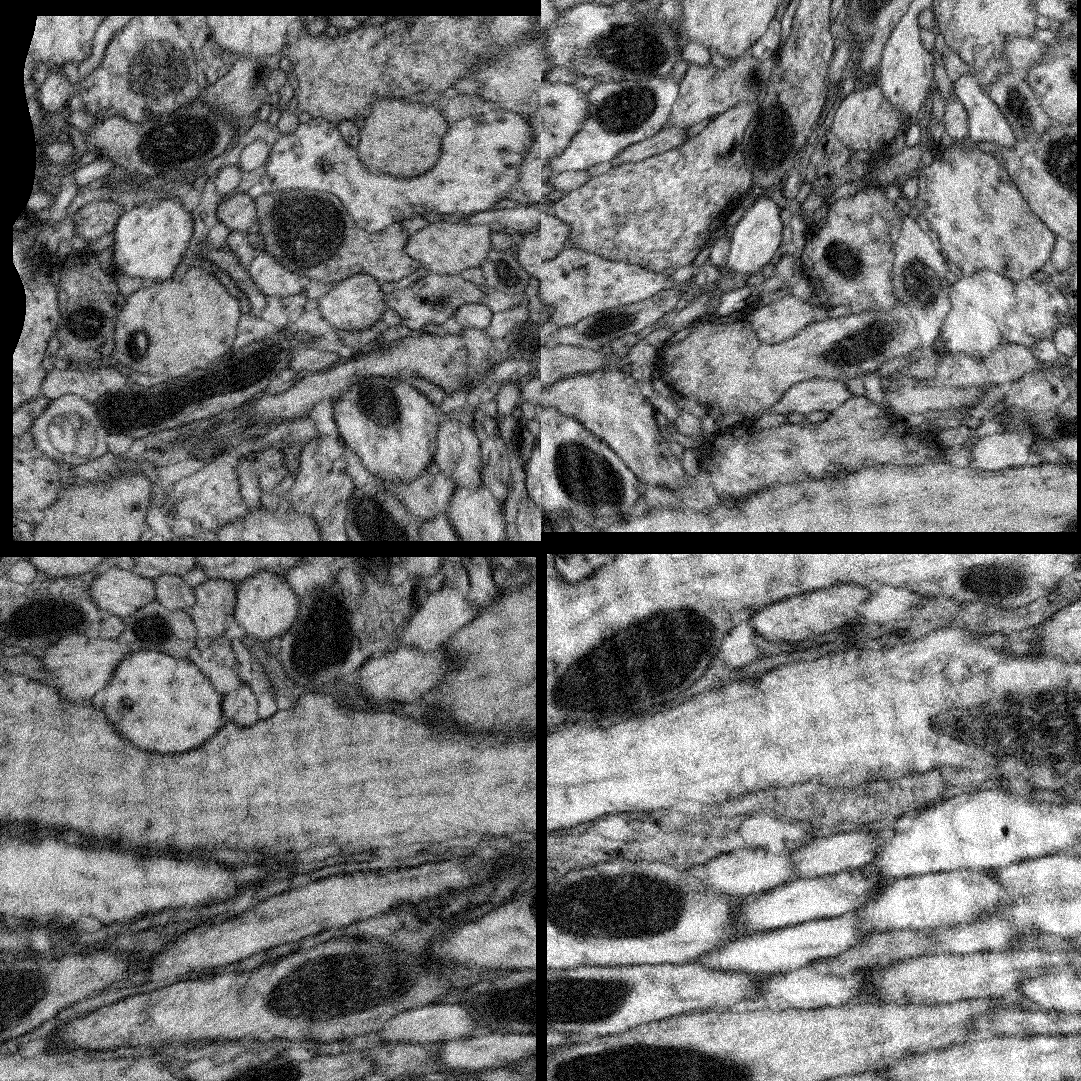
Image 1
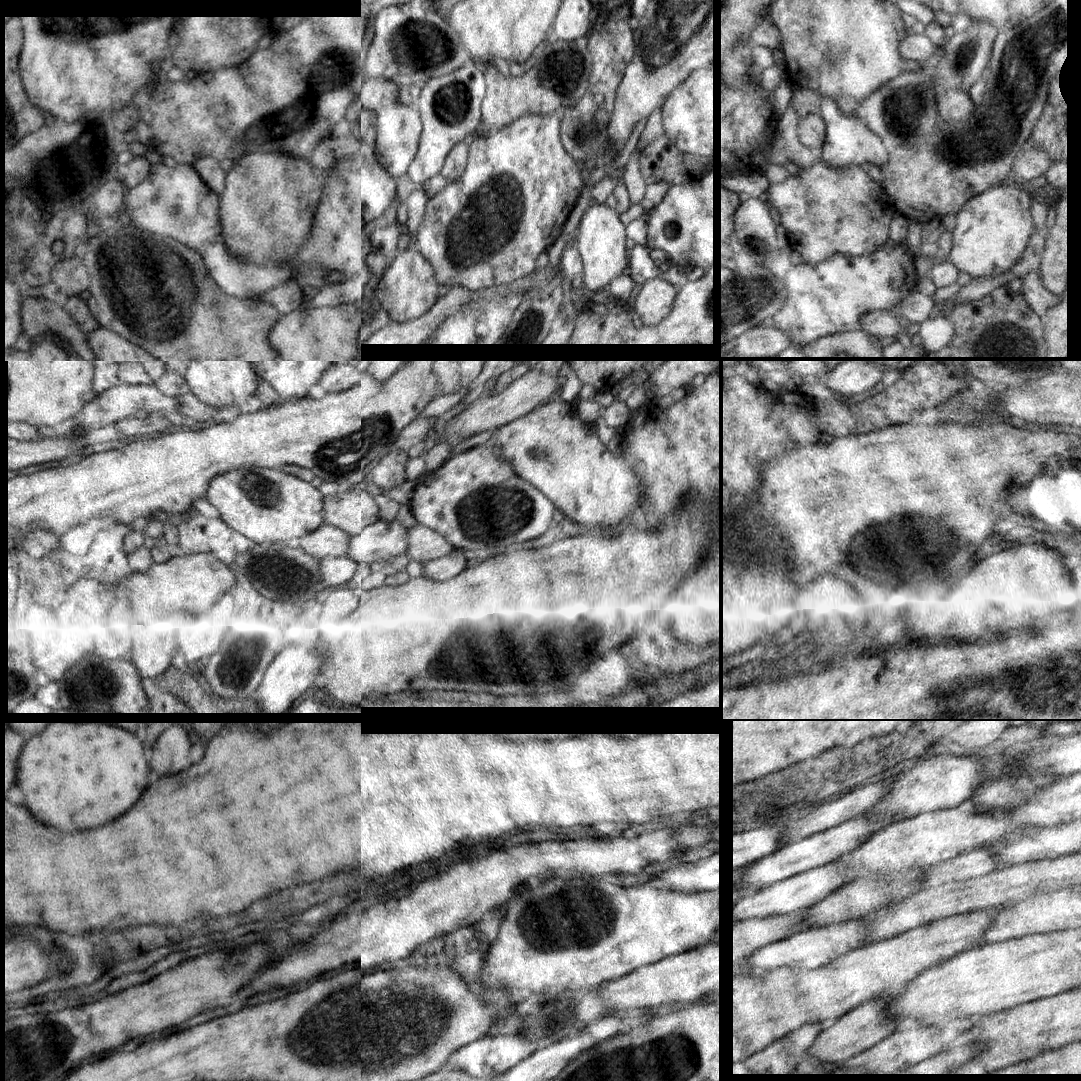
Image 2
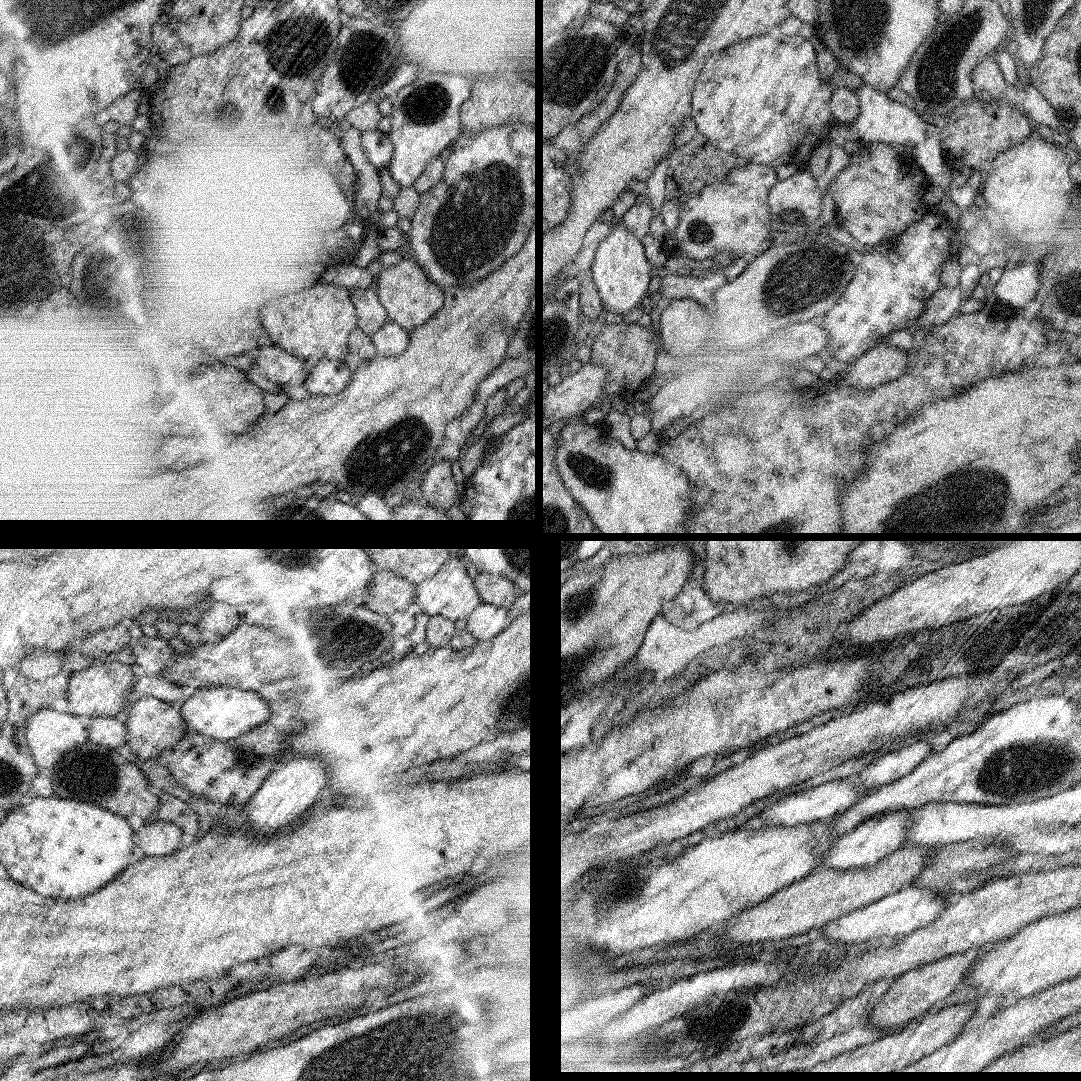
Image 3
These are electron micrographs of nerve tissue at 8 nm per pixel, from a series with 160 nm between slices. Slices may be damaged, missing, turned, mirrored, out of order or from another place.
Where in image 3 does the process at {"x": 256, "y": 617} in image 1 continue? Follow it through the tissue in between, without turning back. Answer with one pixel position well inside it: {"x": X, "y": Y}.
{"x": 223, "y": 713}

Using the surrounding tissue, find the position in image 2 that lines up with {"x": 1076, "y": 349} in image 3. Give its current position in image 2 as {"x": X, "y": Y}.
{"x": 1023, "y": 395}

